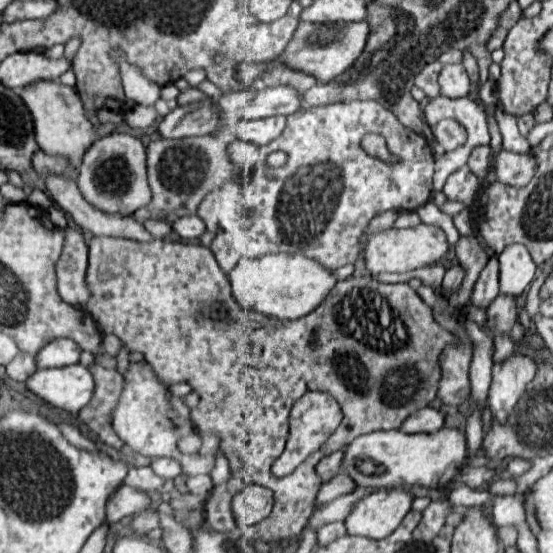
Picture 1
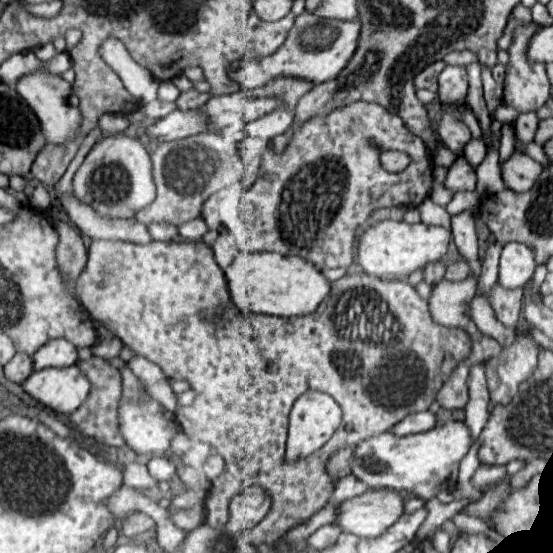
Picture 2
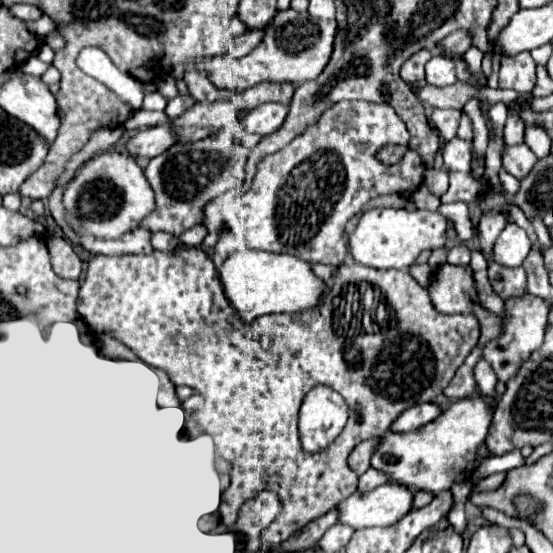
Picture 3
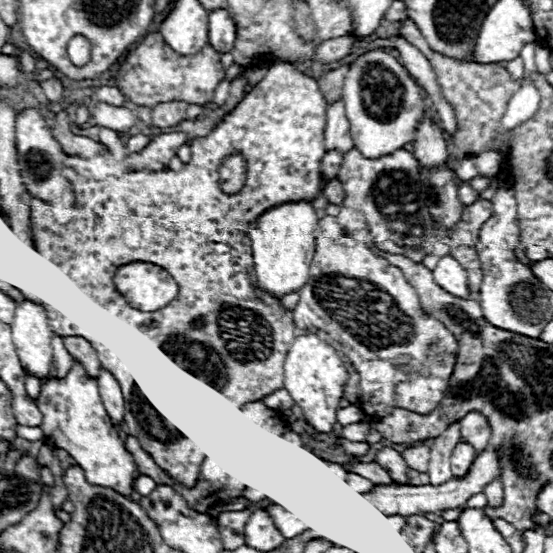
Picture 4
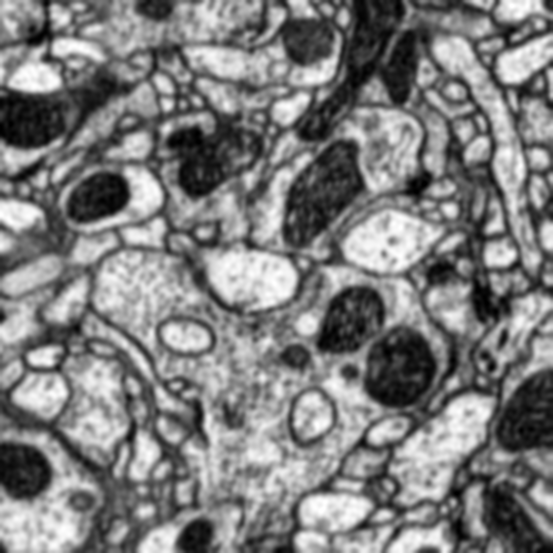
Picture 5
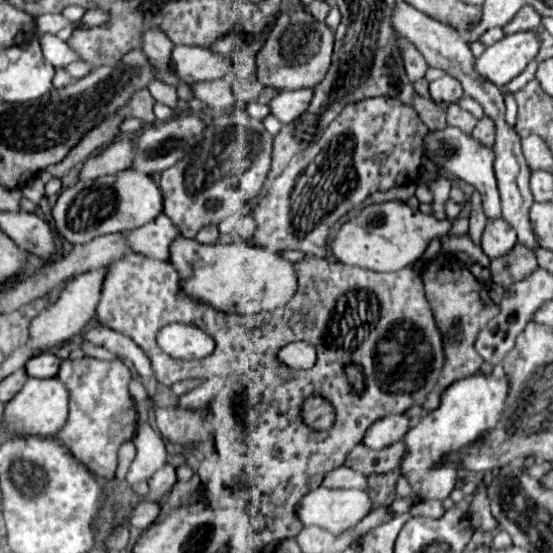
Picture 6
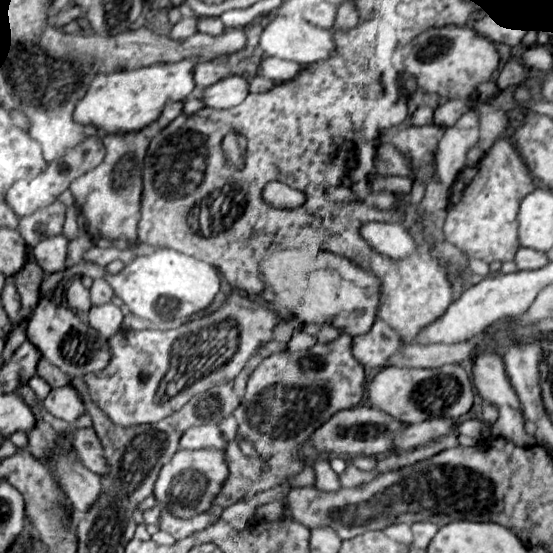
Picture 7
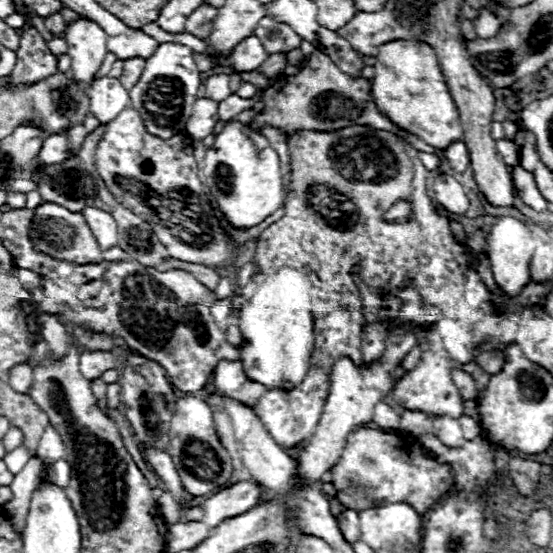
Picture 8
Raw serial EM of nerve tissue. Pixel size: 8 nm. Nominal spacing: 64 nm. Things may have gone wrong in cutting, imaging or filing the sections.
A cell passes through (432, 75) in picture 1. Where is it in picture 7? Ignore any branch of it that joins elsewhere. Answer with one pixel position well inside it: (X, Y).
(86, 445)

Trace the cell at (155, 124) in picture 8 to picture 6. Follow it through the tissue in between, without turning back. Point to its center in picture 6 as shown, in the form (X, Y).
(461, 156)

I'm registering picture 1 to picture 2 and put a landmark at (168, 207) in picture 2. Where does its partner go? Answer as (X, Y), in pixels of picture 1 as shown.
(168, 207)

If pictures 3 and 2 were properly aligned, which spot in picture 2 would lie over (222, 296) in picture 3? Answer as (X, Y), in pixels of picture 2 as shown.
(221, 292)

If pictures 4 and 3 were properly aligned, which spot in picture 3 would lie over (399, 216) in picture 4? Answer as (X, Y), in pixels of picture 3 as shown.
(212, 169)

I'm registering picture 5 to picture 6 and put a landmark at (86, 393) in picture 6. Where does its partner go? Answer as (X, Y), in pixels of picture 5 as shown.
(82, 386)

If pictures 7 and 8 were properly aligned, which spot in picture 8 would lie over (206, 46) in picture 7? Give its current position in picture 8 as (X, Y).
(487, 159)

